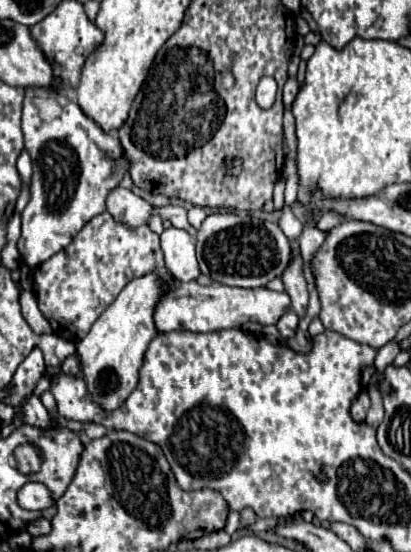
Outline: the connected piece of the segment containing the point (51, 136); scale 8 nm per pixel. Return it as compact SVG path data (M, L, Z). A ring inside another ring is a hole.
M29 88L23 102L23 134L25 148L33 160L33 180L31 200L21 214L23 232L17 248L27 266L37 268L41 262L63 250L85 222L95 214L105 212L105 198L121 182L125 166L119 160L123 158L119 140L101 130L101 126L75 102L67 100L61 118L43 122L31 102L33 96L35 90ZM49 236L53 238L49 240Z

